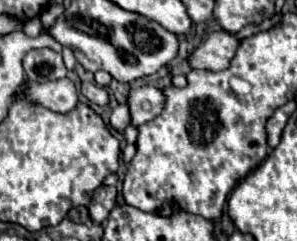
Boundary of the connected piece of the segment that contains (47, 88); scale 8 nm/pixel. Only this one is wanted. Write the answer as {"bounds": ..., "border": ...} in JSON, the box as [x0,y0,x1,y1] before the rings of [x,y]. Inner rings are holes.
{"bounds":[24,78,78,112],"border":[[[64,78],[64,80],[48,80],[44,84],[32,84],[30,80],[24,82],[28,86],[28,92],[24,94],[26,100],[32,100],[34,104],[40,104],[52,112],[70,112],[78,104],[78,92],[76,86]]]}

